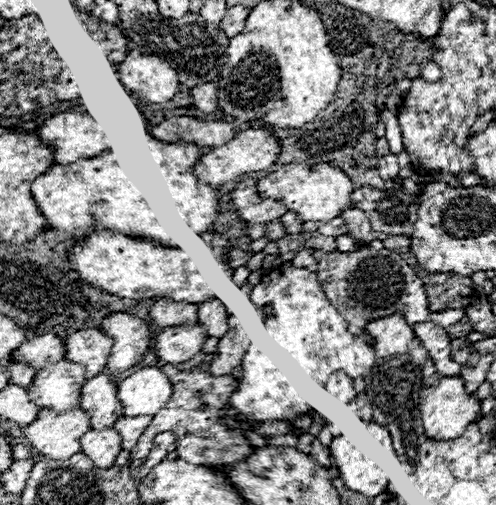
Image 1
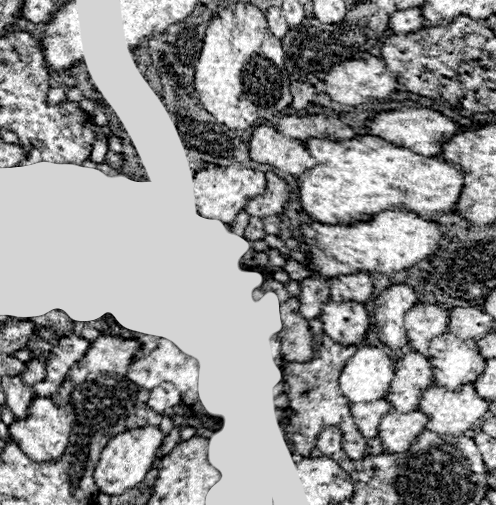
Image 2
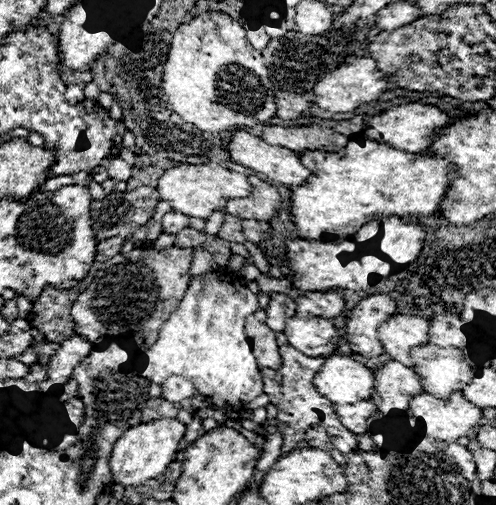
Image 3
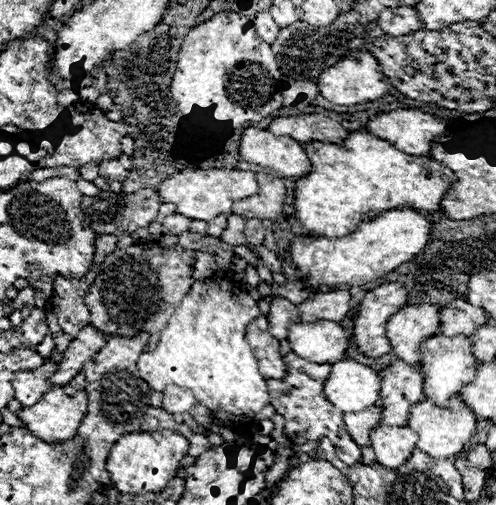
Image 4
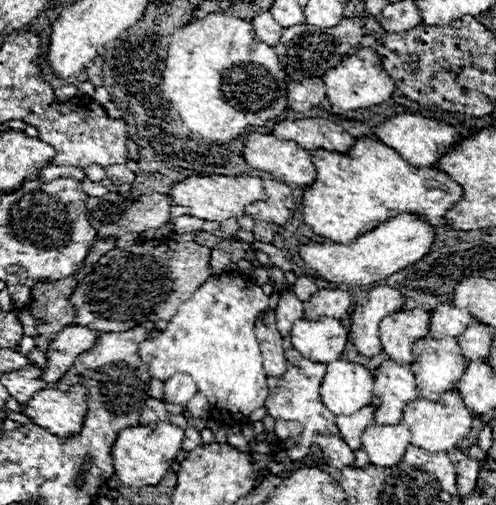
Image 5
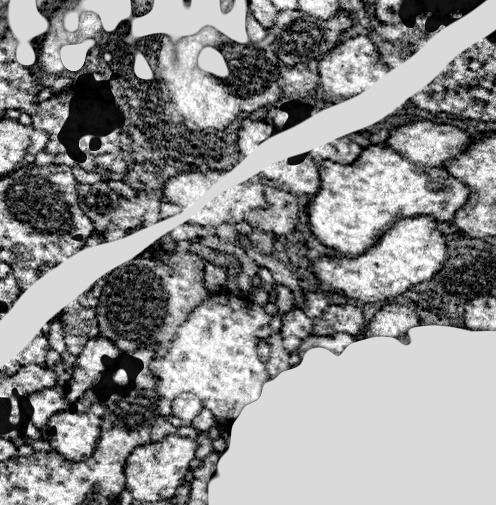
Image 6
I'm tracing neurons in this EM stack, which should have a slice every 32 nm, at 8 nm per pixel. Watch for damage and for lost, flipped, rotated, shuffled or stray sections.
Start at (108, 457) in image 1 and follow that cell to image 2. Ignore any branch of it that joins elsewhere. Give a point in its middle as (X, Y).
(399, 431)

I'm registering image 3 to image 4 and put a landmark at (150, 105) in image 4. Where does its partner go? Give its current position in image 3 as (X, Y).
(147, 100)

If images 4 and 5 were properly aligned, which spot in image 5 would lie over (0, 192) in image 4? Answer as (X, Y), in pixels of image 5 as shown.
(5, 191)

